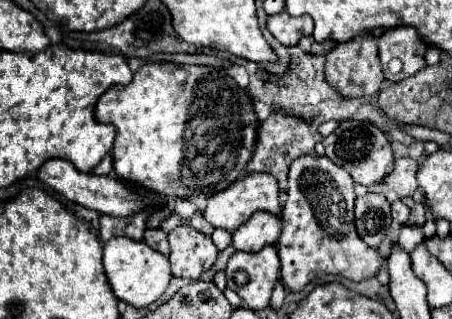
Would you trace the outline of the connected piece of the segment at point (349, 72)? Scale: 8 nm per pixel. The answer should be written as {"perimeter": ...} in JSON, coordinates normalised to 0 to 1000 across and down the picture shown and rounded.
{"perimeter":[[[803,100],[803,107],[785,113],[772,132],[741,138],[741,150],[719,182],[723,182],[719,238],[723,238],[728,257],[737,257],[737,270],[759,301],[772,301],[772,307],[821,301],[852,257],[852,238],[847,238],[847,219],[843,219],[843,194],[838,194],[838,163],[834,163],[834,113],[825,113],[816,100]]]}

